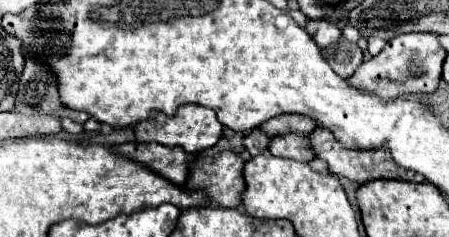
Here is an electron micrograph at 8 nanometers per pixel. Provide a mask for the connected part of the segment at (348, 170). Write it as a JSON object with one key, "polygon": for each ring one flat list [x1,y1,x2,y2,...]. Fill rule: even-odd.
{"polygon":[[315,128,309,136,311,142,311,150,315,152,317,158,327,162,327,168,331,174,337,176,345,176,357,184,365,184,369,180,377,180,377,178,391,178,391,180,409,180,409,182,423,182,425,176,419,176,417,172,399,168,393,160,391,160,391,152,387,152,387,148,373,148,373,150,349,150,343,144,339,144,335,140,335,136,331,136,331,132,327,132,327,128]]}

